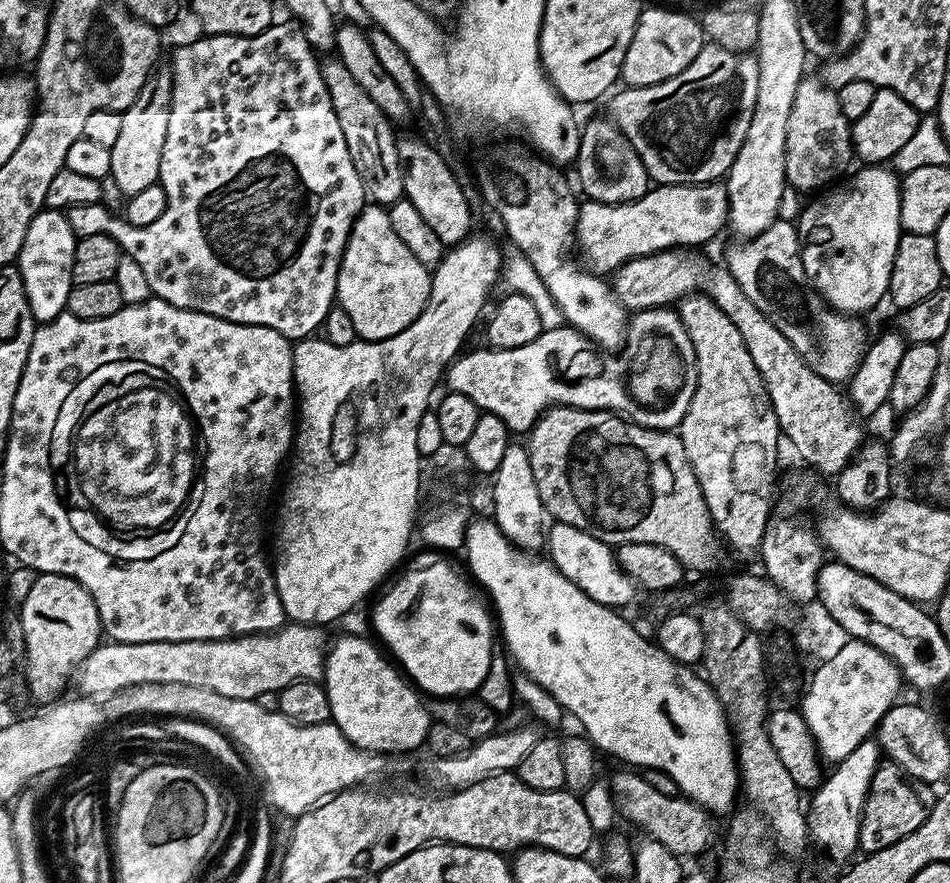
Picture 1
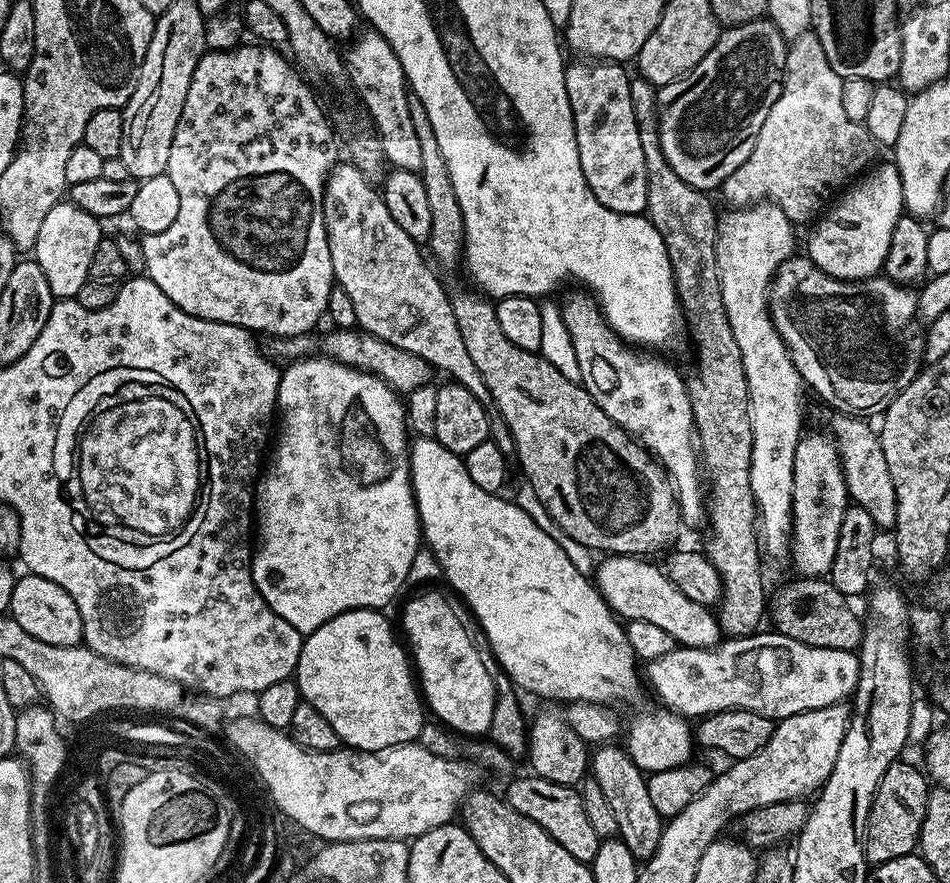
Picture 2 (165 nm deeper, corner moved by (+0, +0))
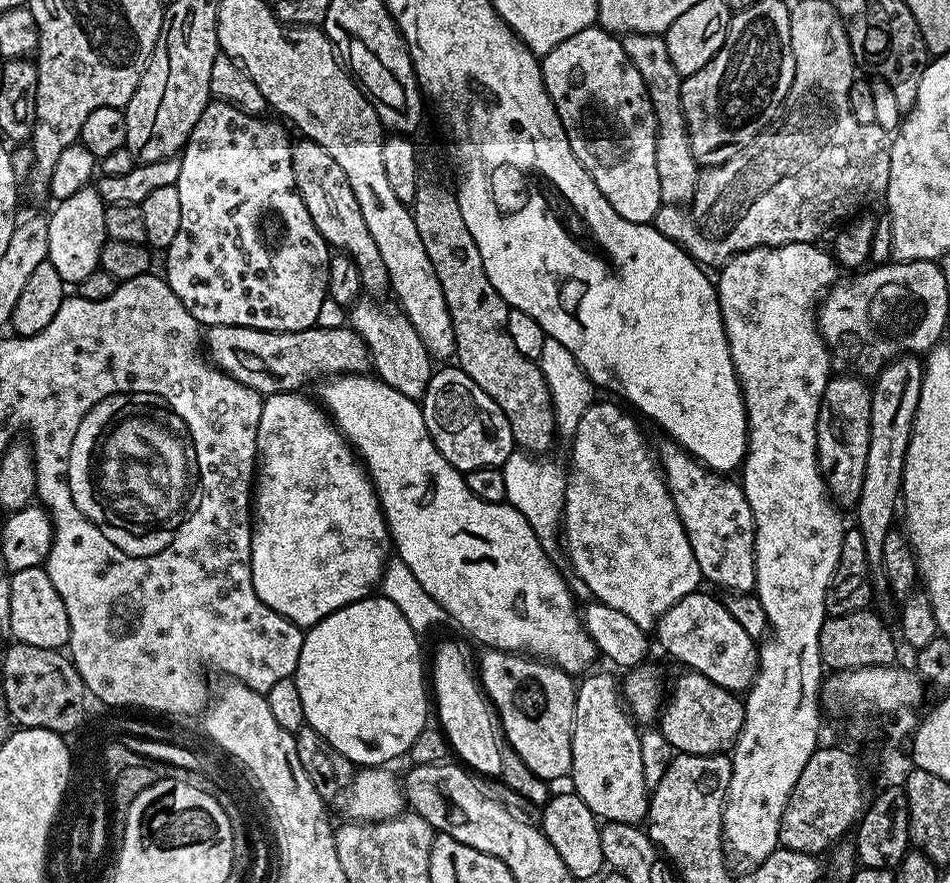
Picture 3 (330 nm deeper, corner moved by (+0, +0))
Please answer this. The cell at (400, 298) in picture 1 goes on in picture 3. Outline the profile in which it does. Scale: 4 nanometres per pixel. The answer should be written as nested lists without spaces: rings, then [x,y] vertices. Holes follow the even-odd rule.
[[[300,138],[292,146],[292,165],[296,190],[324,241],[333,249],[346,252],[358,266],[362,274],[362,286],[368,294],[380,294],[388,288],[386,266],[382,264],[382,254],[378,254],[378,246],[374,246],[374,238],[370,238],[370,230],[366,230],[366,221],[362,218],[362,210],[358,210],[358,198],[354,198],[354,190],[350,190],[350,182],[346,182],[346,173],[318,146],[318,142]]]

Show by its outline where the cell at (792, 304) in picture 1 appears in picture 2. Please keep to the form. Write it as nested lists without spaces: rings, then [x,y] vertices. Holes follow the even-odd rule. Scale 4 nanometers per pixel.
[[[793,255],[792,259],[787,260],[777,270],[776,276],[772,280],[772,286],[768,290],[768,313],[772,315],[774,326],[780,337],[784,339],[784,345],[792,353],[794,366],[800,377],[804,379],[805,385],[811,391],[813,388],[830,407],[836,408],[832,410],[840,414],[868,414],[864,412],[872,412],[875,408],[877,410],[883,409],[899,392],[906,390],[906,386],[910,386],[910,382],[918,375],[924,364],[925,333],[918,323],[917,293],[911,287],[898,284],[895,280],[890,280],[883,274],[871,276],[868,280],[839,280],[830,274],[826,274],[813,260],[809,260],[807,255]]]

